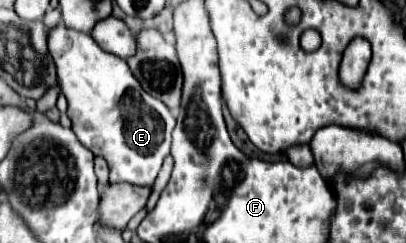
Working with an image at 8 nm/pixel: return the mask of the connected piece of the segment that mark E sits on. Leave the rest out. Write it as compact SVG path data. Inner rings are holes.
M58 24L48 32L50 54L54 56L60 90L68 100L68 118L78 140L106 158L110 166L110 184L128 182L146 186L146 180L156 180L164 158L170 154L172 130L176 118L166 104L144 92L126 60L104 52L92 36L74 32Z

